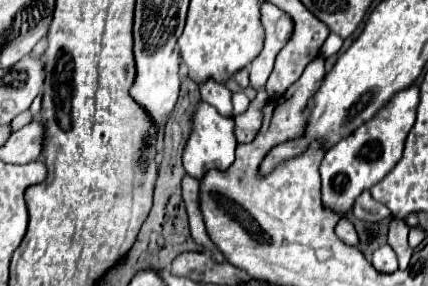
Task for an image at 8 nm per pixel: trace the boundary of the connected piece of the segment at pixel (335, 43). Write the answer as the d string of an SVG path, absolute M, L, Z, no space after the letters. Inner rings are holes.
M331 33L329 37L327 37L327 41L323 43L323 47L321 47L321 57L329 57L329 55L335 55L339 49L341 49L341 45L343 45L343 39L341 37L337 37L335 33Z

